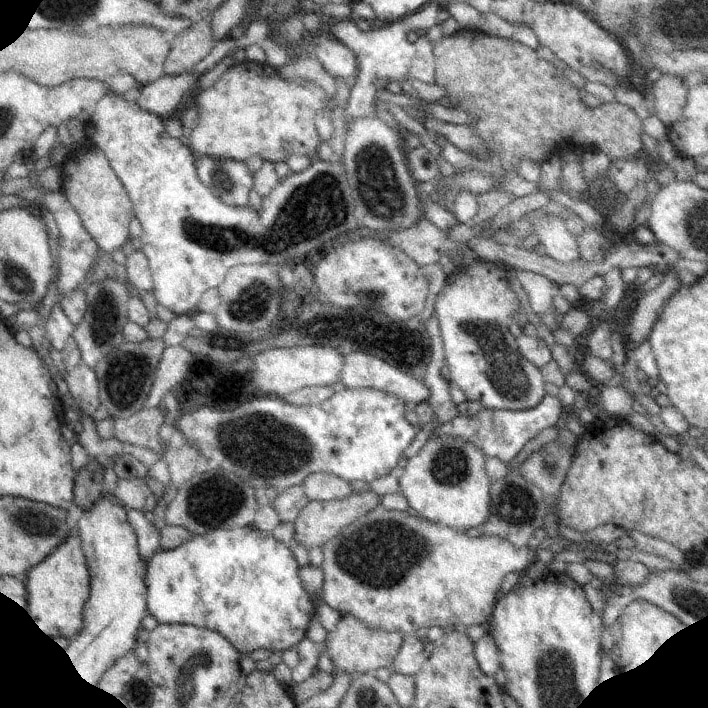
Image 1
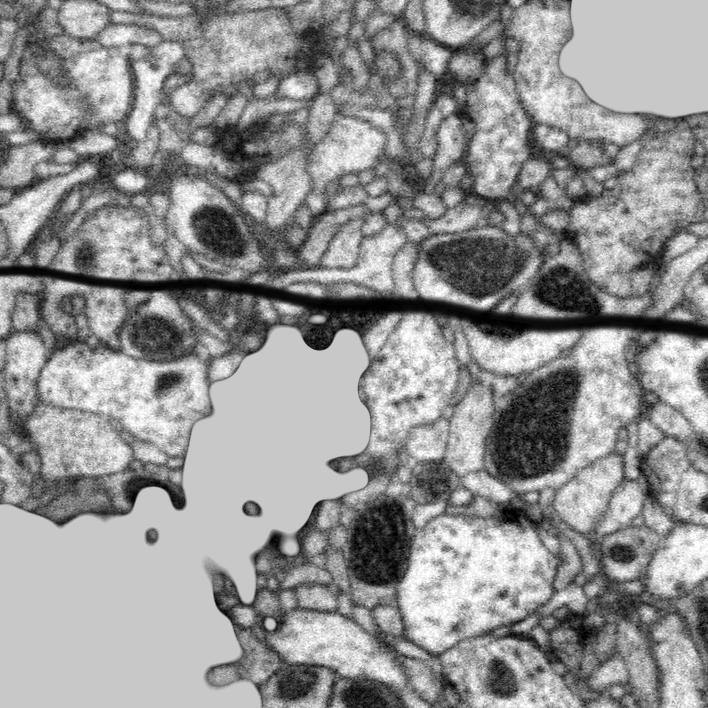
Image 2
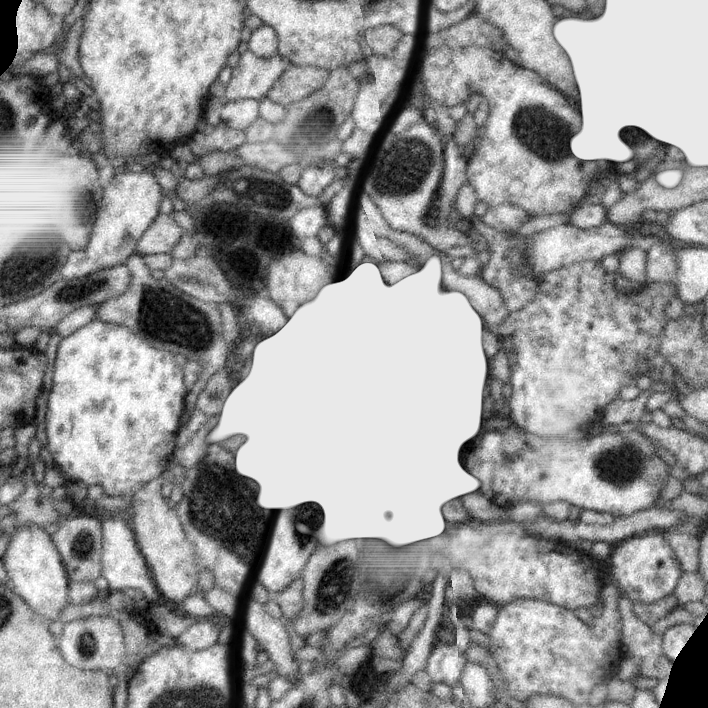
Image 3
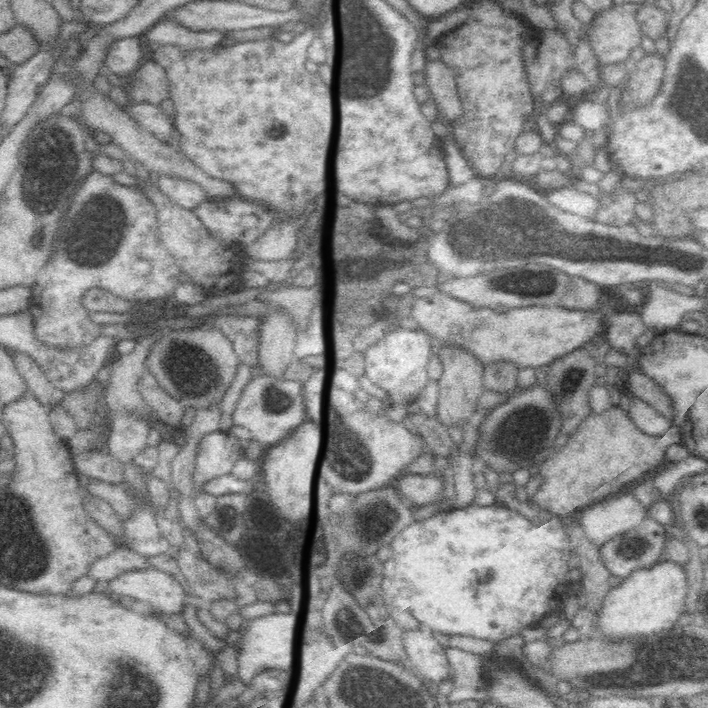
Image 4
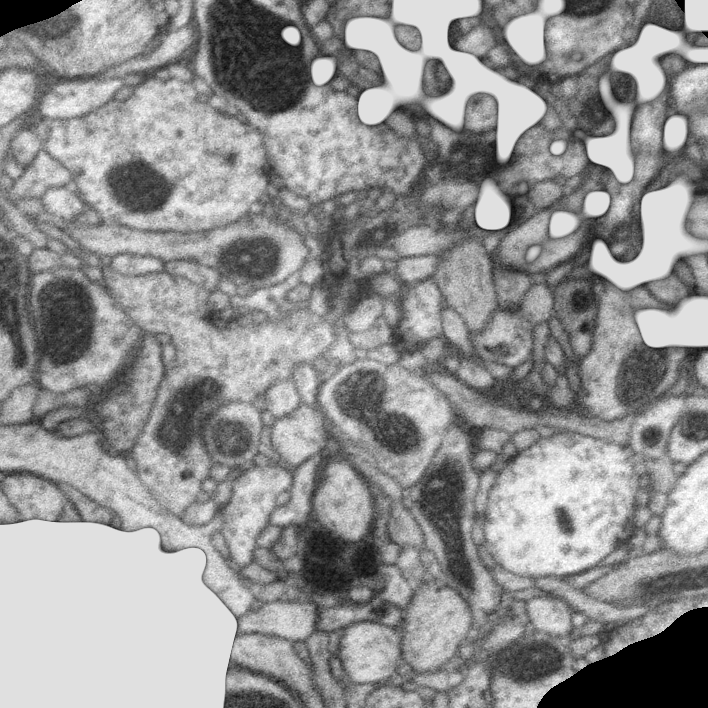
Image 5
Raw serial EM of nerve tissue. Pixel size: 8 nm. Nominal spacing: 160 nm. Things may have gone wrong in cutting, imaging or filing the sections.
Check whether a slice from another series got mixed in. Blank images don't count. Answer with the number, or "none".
none

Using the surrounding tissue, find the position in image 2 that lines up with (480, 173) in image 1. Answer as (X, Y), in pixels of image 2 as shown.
(293, 157)

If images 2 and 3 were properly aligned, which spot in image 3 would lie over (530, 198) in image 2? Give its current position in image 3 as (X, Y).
(434, 590)

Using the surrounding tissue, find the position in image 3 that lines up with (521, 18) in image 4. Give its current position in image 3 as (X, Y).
(596, 635)

